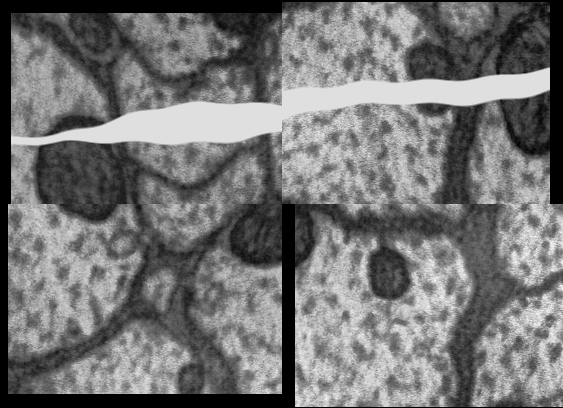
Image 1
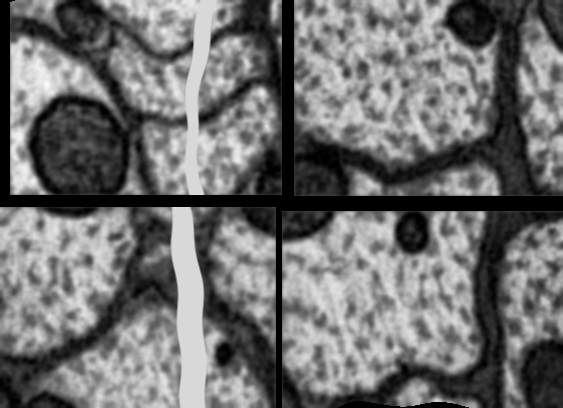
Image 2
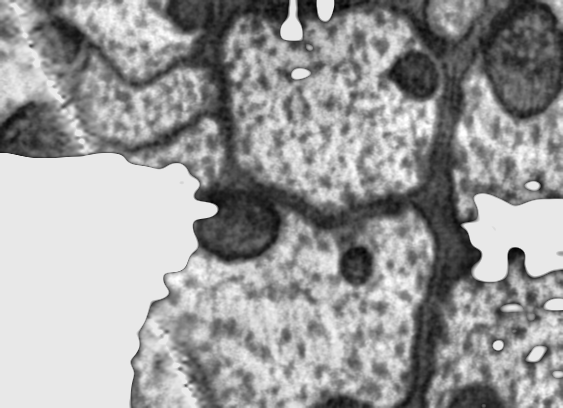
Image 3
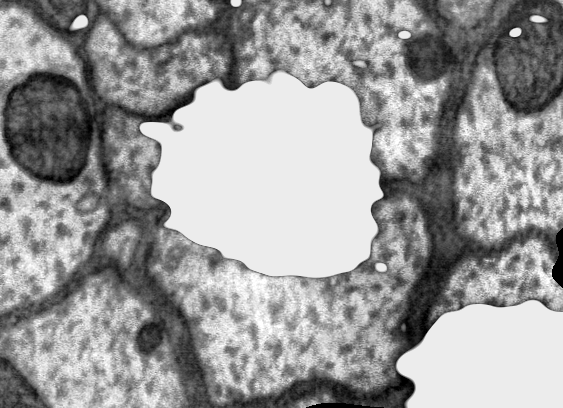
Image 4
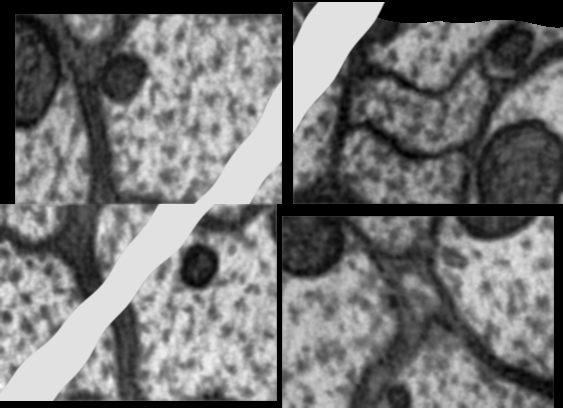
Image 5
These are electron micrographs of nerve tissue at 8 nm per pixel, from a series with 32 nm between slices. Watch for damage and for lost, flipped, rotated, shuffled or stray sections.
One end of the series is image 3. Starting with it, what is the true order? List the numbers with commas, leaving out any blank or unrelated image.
3, 2, 5, 4, 1

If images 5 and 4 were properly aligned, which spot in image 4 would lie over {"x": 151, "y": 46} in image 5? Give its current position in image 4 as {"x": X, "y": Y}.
{"x": 395, "y": 24}

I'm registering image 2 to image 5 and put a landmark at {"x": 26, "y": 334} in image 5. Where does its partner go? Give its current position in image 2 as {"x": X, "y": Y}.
{"x": 562, "y": 308}

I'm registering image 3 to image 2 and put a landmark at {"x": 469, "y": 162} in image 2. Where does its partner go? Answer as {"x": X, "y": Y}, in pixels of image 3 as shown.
{"x": 401, "y": 214}

